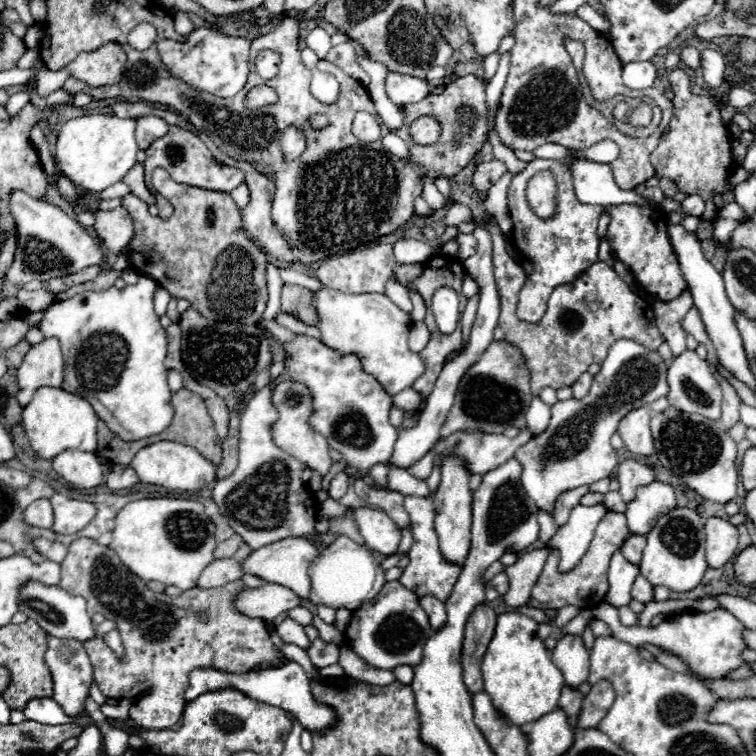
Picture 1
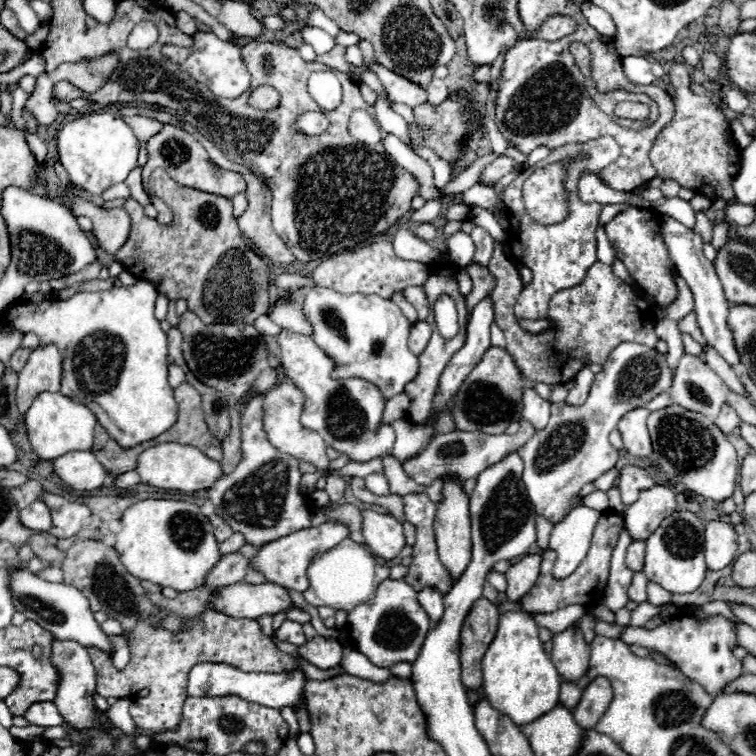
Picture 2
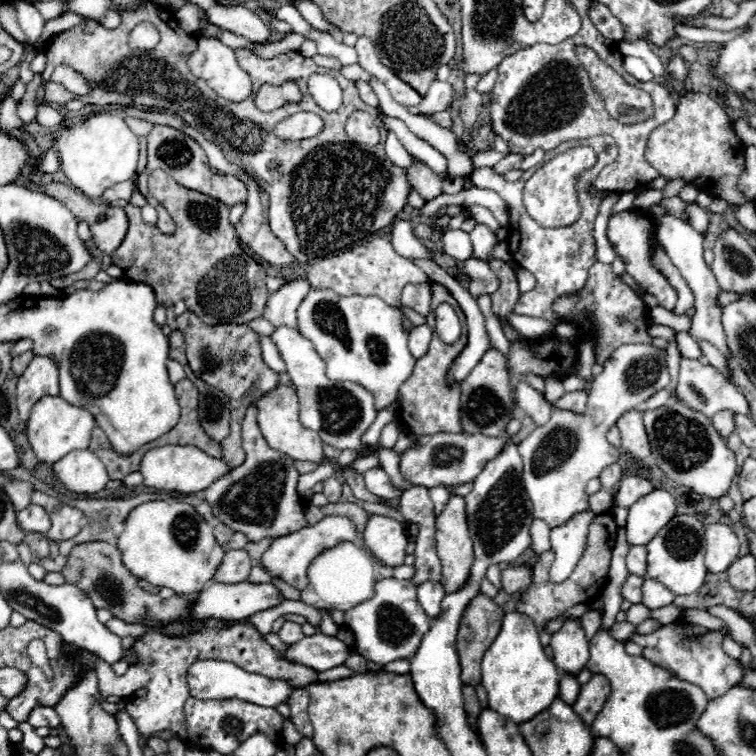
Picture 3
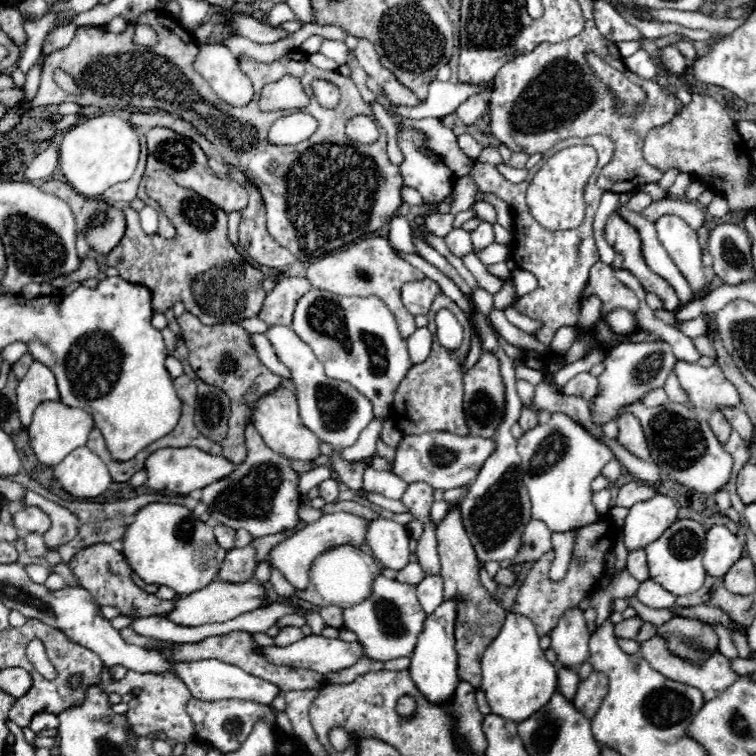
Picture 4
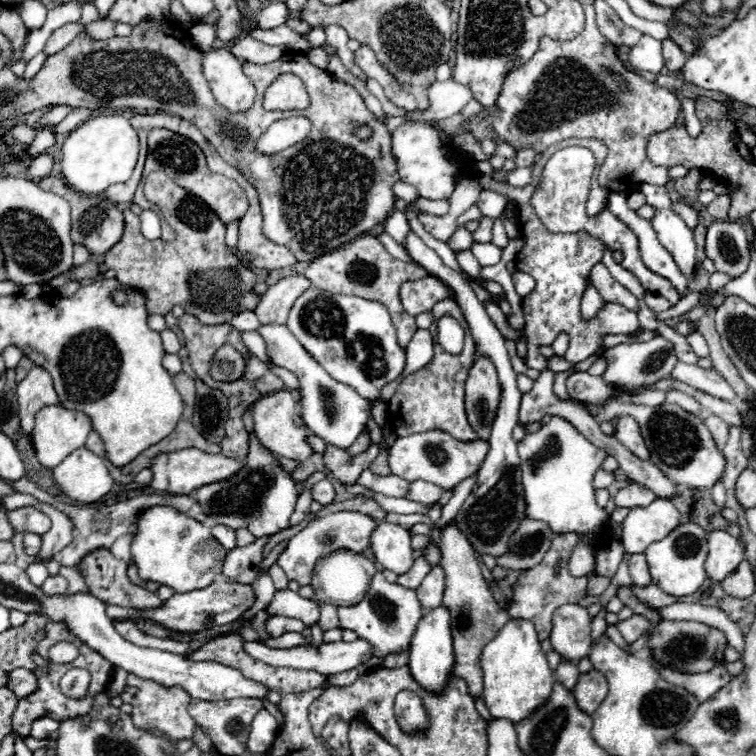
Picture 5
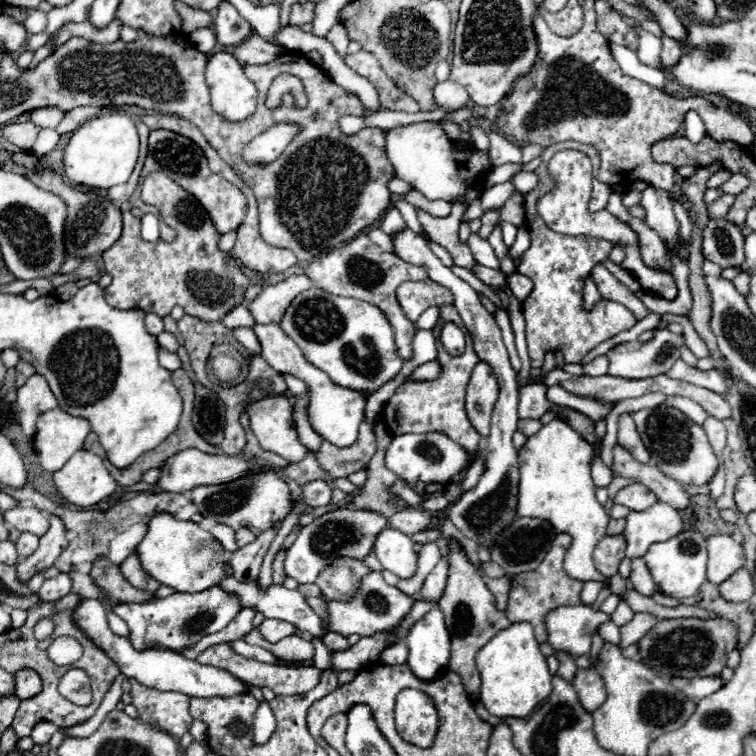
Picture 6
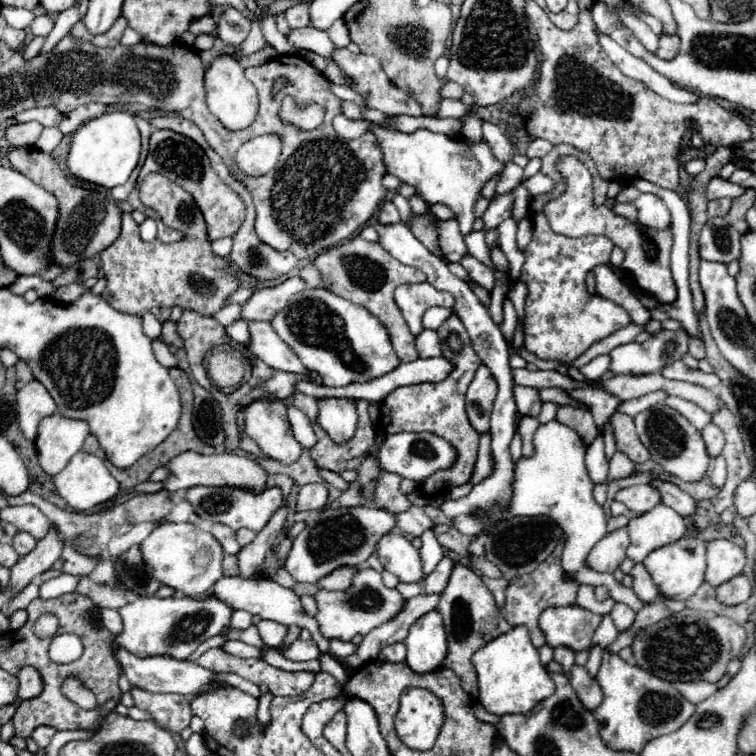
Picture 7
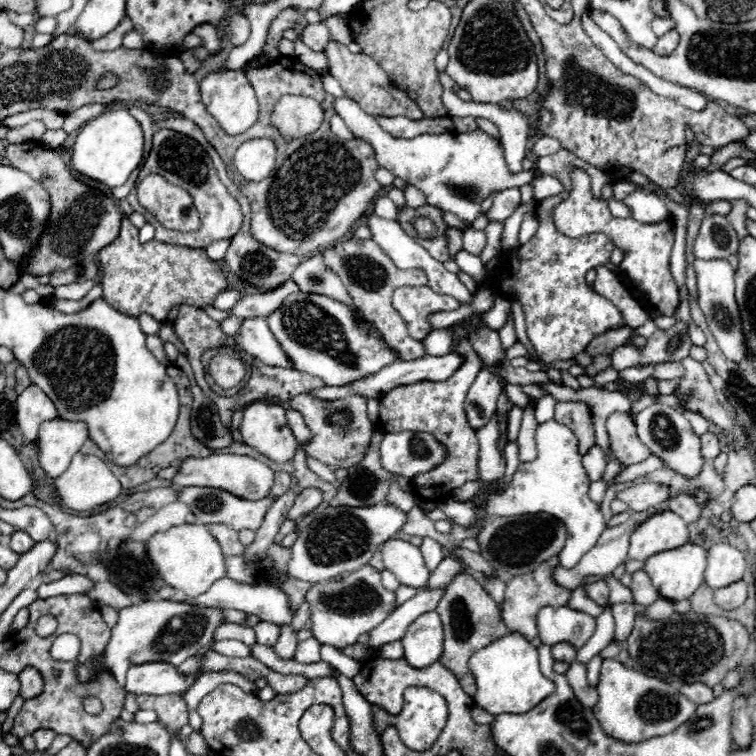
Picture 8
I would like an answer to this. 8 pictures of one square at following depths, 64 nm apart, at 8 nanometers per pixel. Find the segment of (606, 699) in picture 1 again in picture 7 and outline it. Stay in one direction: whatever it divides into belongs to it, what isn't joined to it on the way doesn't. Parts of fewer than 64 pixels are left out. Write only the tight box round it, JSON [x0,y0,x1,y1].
[568,664,602,708]

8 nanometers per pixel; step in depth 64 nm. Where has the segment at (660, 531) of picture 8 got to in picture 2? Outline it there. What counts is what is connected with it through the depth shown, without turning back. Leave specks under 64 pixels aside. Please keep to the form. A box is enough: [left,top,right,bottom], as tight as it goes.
[624,486,676,540]

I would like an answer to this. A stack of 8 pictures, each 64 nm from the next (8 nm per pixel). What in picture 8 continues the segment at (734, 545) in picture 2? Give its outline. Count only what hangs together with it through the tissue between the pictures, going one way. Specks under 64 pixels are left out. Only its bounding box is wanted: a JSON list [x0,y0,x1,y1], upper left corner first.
[704,544,746,588]

